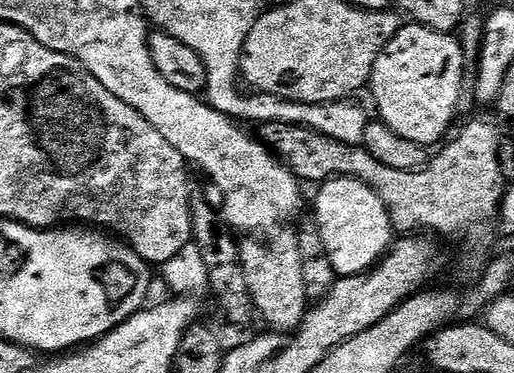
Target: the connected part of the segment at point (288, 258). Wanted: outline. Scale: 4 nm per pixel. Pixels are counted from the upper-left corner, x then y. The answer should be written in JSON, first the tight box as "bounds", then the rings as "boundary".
{"bounds":[239,231,310,334],"boundary":[[[281,231],[276,241],[267,248],[264,244],[259,244],[259,239],[248,238],[239,245],[241,268],[245,272],[246,286],[252,295],[252,306],[258,313],[259,319],[262,318],[268,323],[269,329],[291,334],[300,327],[304,321],[305,314],[308,313],[310,301],[306,294],[306,282],[302,282],[302,254],[300,253],[300,241],[295,235]]]}

